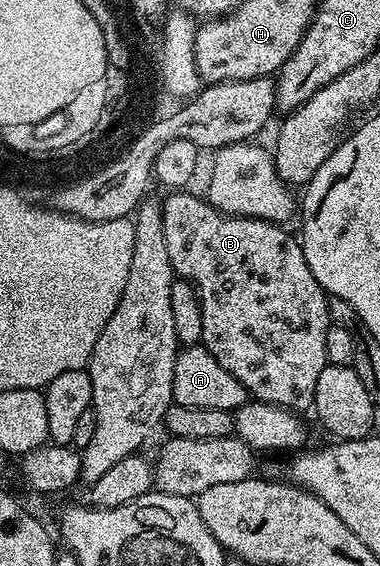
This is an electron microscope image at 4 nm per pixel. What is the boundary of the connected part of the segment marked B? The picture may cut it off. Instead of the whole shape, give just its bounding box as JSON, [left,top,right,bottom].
[162,191,332,411]

